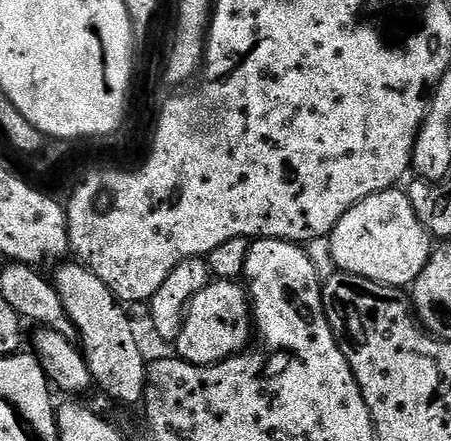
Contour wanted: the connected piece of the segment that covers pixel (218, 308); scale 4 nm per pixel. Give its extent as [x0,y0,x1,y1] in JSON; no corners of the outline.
[176,279,252,367]

